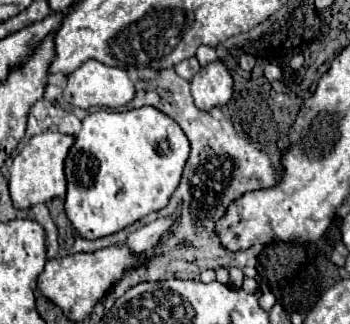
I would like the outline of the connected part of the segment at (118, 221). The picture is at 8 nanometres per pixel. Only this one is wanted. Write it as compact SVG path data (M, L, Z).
M142 106L128 112L90 112L82 120L82 130L76 136L74 146L66 156L66 180L68 192L64 200L66 216L82 238L96 240L110 236L136 220L142 220L150 212L162 210L174 190L180 184L184 164L190 154L190 142L182 128L164 112L154 106Z

